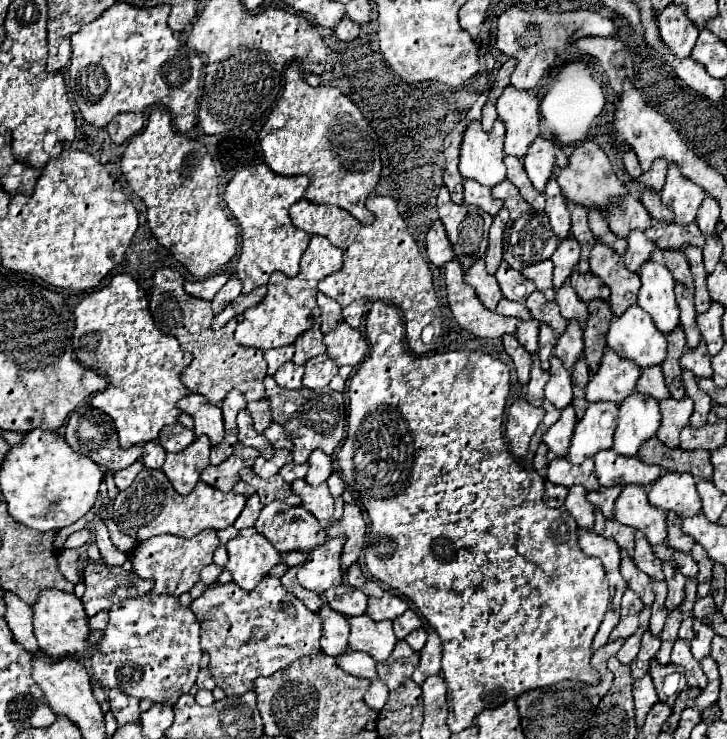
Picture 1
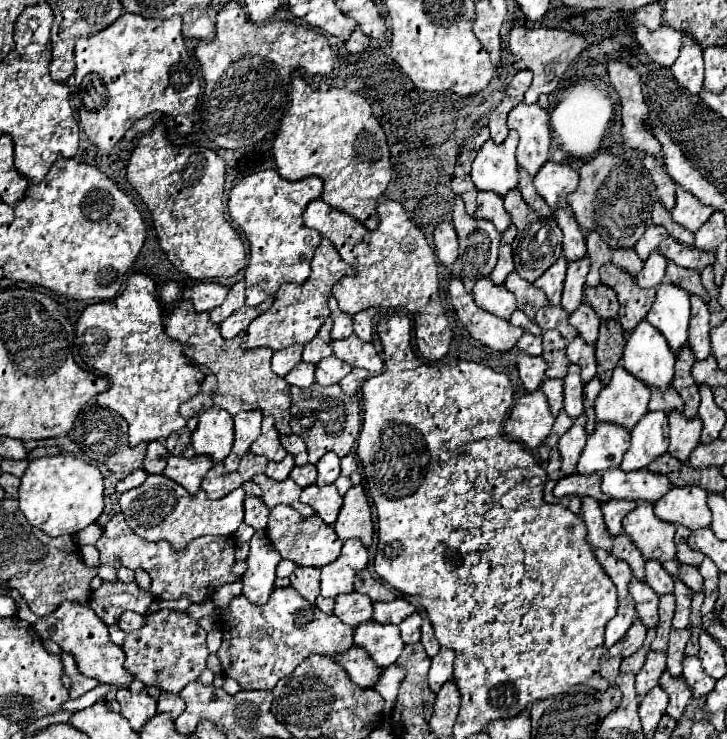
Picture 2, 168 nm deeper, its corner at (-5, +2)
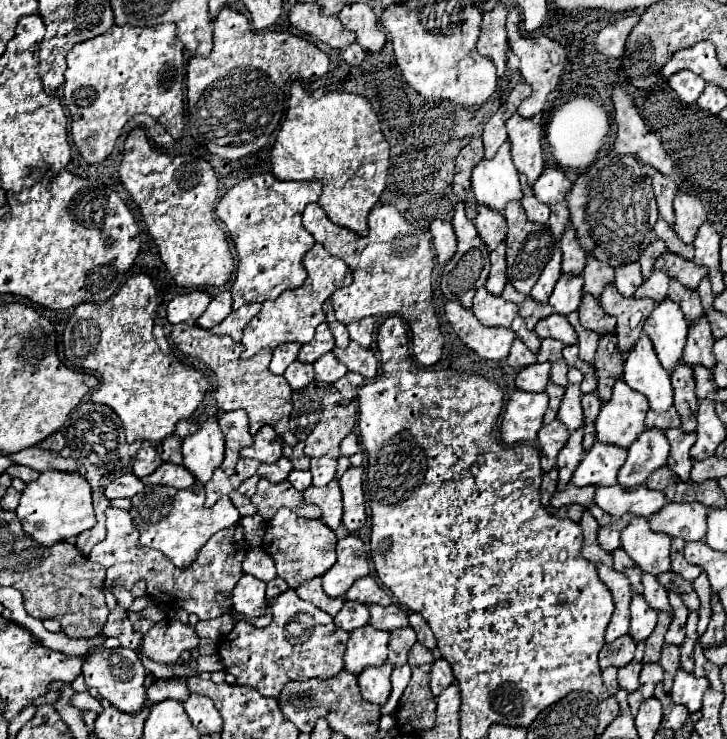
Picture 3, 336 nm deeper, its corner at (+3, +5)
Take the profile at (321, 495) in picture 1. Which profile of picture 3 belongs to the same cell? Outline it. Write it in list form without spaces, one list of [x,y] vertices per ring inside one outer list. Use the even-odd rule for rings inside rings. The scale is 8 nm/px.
[[[330,481],[324,487],[308,487],[304,493],[304,501],[310,505],[318,505],[322,509],[322,521],[334,531],[342,525],[342,493],[338,481]]]

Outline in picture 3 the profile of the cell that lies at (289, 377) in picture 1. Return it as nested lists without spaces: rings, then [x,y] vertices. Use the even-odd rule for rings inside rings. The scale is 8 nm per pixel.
[[[296,361],[294,365],[290,365],[290,367],[284,371],[284,377],[286,377],[288,385],[290,385],[294,391],[296,391],[296,389],[304,389],[306,385],[310,385],[310,383],[314,381],[314,367]]]

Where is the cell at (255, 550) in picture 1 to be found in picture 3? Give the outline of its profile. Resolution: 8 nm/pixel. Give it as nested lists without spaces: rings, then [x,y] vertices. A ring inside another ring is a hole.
[[[242,575],[242,579],[236,583],[232,591],[234,611],[246,615],[246,617],[262,617],[266,613],[266,583],[252,577]]]

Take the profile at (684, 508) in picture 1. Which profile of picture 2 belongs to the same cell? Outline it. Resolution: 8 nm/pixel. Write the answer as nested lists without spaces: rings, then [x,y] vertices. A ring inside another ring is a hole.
[[[700,486],[670,488],[656,504],[654,512],[660,520],[682,524],[690,530],[710,526],[710,508],[706,506],[706,490]]]

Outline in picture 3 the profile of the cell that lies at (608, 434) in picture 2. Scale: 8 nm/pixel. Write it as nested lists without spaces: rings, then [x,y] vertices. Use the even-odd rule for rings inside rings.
[[[594,443],[590,453],[584,455],[578,471],[574,471],[572,483],[576,487],[596,485],[596,487],[610,487],[616,485],[618,469],[624,465],[628,451],[620,447],[610,447],[606,443]]]

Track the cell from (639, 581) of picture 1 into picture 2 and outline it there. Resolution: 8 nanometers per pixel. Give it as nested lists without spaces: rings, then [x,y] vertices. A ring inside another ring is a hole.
[[[632,576],[630,580],[630,594],[636,602],[636,610],[640,620],[646,624],[646,628],[658,624],[658,594],[646,586],[646,582],[640,582]]]

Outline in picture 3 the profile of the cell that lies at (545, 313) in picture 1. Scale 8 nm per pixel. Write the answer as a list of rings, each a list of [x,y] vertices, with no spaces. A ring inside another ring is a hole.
[[[550,315],[550,317],[542,319],[542,321],[536,325],[534,331],[536,331],[536,335],[538,335],[540,339],[552,337],[552,339],[562,341],[564,345],[576,345],[576,343],[578,343],[576,331],[574,331],[572,325],[568,323],[568,319],[562,317],[562,315]]]

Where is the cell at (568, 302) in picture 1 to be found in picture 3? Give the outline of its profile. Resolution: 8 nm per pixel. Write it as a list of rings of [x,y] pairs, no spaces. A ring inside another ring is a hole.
[[[576,311],[568,315],[568,321],[570,321],[570,325],[576,329],[576,333],[578,333],[578,337],[580,337],[580,339],[578,339],[580,359],[582,359],[584,363],[592,363],[592,361],[594,361],[594,353],[596,353],[596,349],[598,349],[598,339],[600,339],[600,335],[594,333],[594,331],[590,331],[590,329],[584,329],[584,327],[580,325],[580,321],[578,321],[578,313],[576,313]]]

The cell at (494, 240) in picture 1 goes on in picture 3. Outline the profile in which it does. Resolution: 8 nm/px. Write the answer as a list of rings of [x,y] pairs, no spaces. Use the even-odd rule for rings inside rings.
[[[504,243],[498,245],[498,249],[494,249],[490,253],[490,261],[492,261],[492,269],[490,269],[490,275],[488,275],[488,281],[486,281],[486,289],[492,293],[492,295],[500,295],[504,285],[506,285],[506,259],[504,259],[504,253],[506,253],[506,247]]]

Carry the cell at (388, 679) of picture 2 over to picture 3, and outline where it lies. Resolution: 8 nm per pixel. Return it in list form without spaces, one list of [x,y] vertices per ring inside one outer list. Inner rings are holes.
[[[406,627],[402,631],[394,631],[390,637],[390,651],[388,651],[388,661],[394,663],[394,667],[404,665],[408,661],[408,653],[412,645],[416,643],[416,635],[412,627]]]

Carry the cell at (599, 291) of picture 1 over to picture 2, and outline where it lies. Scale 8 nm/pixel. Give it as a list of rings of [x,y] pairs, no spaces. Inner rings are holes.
[[[604,284],[594,286],[594,288],[586,288],[584,290],[586,302],[596,310],[596,314],[600,318],[616,318],[618,314],[618,300],[616,300],[616,292]]]

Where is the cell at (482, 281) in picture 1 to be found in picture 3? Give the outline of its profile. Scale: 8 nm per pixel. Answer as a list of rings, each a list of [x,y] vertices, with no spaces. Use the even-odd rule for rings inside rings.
[[[482,287],[476,291],[472,313],[486,327],[510,327],[510,323],[518,315],[518,307],[514,307],[514,303],[506,303],[502,297],[490,295]]]

